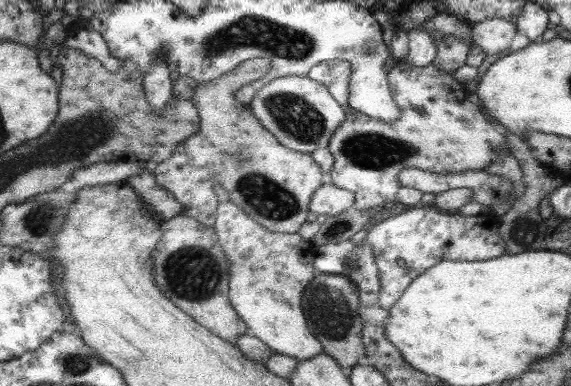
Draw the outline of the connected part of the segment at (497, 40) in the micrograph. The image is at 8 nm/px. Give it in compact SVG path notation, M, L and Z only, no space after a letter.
M490 18L473 25L469 42L481 47L486 55L498 54L510 48L518 25L504 18Z

